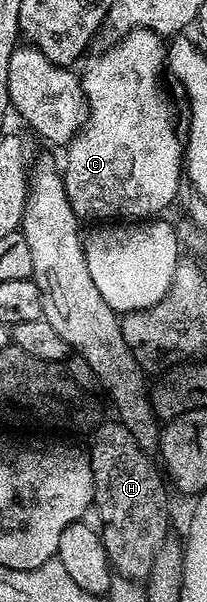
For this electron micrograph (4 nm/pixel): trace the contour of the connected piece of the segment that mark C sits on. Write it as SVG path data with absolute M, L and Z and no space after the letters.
M137 27L133 31L127 32L126 35L122 36L118 41L119 43L115 43L112 45L108 51L103 51L99 56L96 57L95 60L92 61L91 64L88 65L84 71L81 71L81 82L83 85L83 96L87 99L87 122L84 126L80 127L79 132L75 134L75 136L71 139L70 143L67 144L65 148L65 154L67 154L67 168L64 166L62 168L61 174L63 177L63 184L65 185L65 189L67 190L67 196L69 197L69 201L71 202L71 207L74 209L76 216L84 217L83 215L88 215L89 218L95 219L99 218L99 221L146 221L152 217L158 216L160 213L163 213L163 210L166 209L167 206L170 205L171 202L175 199L175 194L179 191L179 179L184 178L185 175L185 143L181 138L180 132L179 135L175 132L175 115L171 112L171 107L169 104L163 100L163 95L159 92L159 70L162 72L165 67L165 39L164 36L159 35L156 31L149 31L146 27Z

